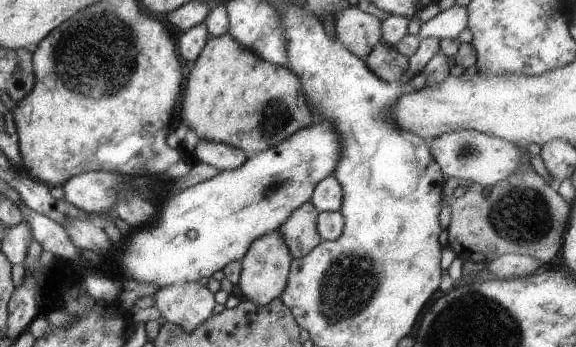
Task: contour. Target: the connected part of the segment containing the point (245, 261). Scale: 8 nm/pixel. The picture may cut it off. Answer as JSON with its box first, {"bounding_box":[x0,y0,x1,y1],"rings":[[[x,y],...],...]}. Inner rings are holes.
{"bounding_box":[237,229,291,306],"rings":[[[279,229],[251,242],[249,250],[241,260],[240,276],[237,282],[245,299],[255,302],[257,306],[265,306],[273,302],[275,298],[279,298],[285,288],[291,260],[291,253],[285,246],[283,238],[280,237]]]}

